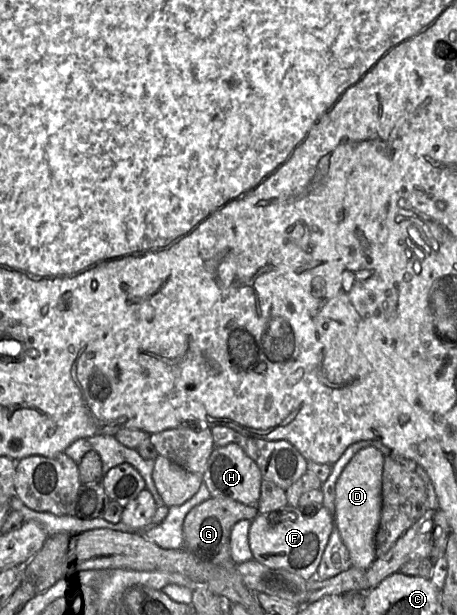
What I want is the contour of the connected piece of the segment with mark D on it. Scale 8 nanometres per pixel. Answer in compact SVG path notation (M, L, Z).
M372 446L359 450L341 472L335 485L334 523L348 549L352 567L367 570L376 556L376 534L381 520L384 456Z

